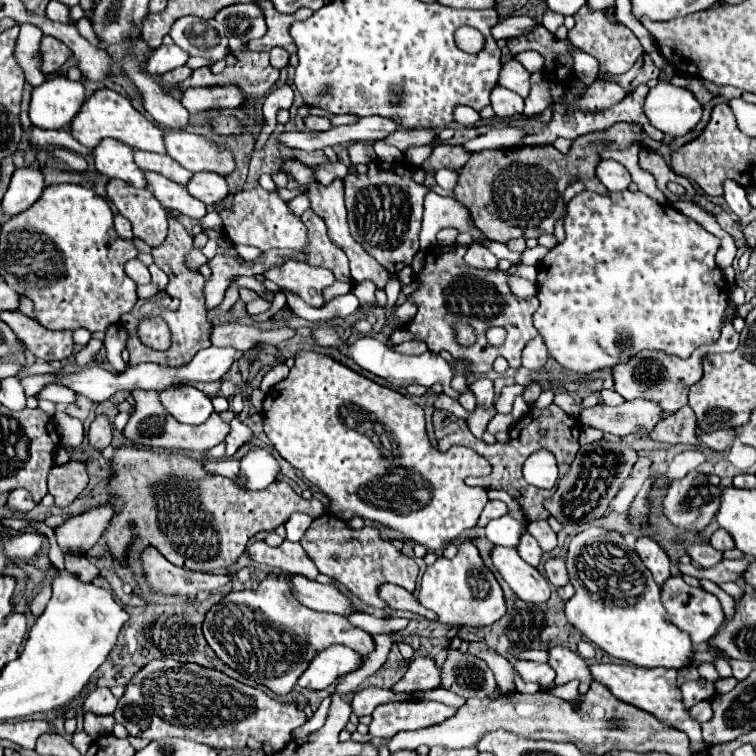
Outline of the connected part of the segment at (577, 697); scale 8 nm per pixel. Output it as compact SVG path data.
M571 681L565 685L556 685L553 690L549 690L549 694L567 700L569 704L579 704L581 702L581 694L578 692L579 682Z

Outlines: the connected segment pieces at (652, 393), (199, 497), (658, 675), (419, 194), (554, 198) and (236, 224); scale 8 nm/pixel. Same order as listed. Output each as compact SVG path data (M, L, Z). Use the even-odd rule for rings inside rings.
M725 324L723 332L717 342L713 344L703 344L697 348L689 358L681 360L677 356L663 356L663 352L641 352L641 356L629 360L627 364L619 364L613 368L613 378L615 378L615 392L621 394L625 400L653 400L661 404L661 408L667 414L675 414L679 408L687 404L687 392L689 388L701 380L703 370L701 370L701 360L707 352L733 352L739 346L739 334L733 330L733 324Z
M121 446L115 450L111 458L111 478L109 478L109 504L113 504L113 518L105 528L99 542L87 552L91 558L103 558L107 552L123 566L127 566L127 552L131 542L141 536L151 542L171 564L183 566L189 570L215 570L227 568L237 562L237 558L245 552L247 540L257 532L271 532L277 526L285 524L295 512L305 512L313 518L323 514L323 504L317 498L305 500L299 496L287 482L273 482L265 490L241 490L229 478L209 474L203 464L187 454L159 454L151 450L143 450L137 446Z
M593 664L589 666L589 670L593 674L593 680L601 682L615 698L623 700L625 704L633 704L639 710L649 712L651 716L655 716L659 722L663 722L669 728L677 728L685 732L691 740L693 750L701 750L705 746L701 738L701 724L691 718L689 708L685 708L683 704L681 690L675 682L677 680L675 670L665 670L665 668L647 670L647 668L637 668L633 664Z
M371 162L369 172L345 178L345 204L351 236L365 246L365 250L381 262L393 276L401 272L403 266L411 264L419 250L419 230L423 218L423 198L429 190L423 184L411 180L413 170L403 162ZM355 208L355 212L353 212Z
M609 128L605 132L585 134L575 138L569 154L561 154L553 146L475 152L463 166L455 196L471 212L475 226L489 240L507 244L511 238L523 236L525 230L519 224L533 224L535 232L551 234L553 224L563 216L563 192L569 180L579 176L583 184L591 184L591 192L607 194L609 190L595 178L595 166L601 160L599 152L605 146L615 148L623 144L623 148L627 148L637 134L639 128ZM529 218L533 218L533 222Z
M261 186L253 190L243 190L231 196L227 202L231 204L217 204L219 216L223 220L223 230L233 244L255 246L261 252L271 248L287 248L295 252L307 250L307 228L299 216L289 210L287 200L281 200L277 190L265 190Z

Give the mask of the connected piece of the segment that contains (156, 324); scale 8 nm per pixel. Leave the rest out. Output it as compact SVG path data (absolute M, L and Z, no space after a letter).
M151 318L141 320L137 326L137 336L141 344L153 350L169 350L171 346L171 332L167 322L163 320L151 320Z

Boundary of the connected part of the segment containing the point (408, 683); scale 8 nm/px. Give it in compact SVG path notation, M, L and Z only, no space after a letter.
M415 656L409 664L407 674L401 678L399 686L403 690L397 692L419 692L419 690L433 690L439 686L439 670L429 656Z

